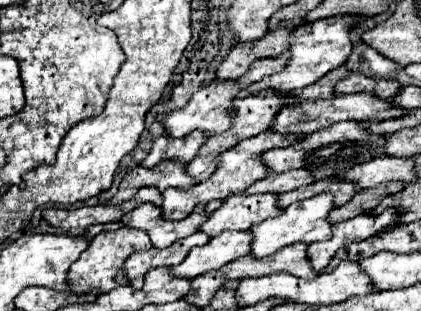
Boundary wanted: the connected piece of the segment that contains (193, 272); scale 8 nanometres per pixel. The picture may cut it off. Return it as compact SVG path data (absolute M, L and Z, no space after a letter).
M222 232L210 238L208 244L194 248L186 260L178 266L172 266L174 276L196 278L208 270L218 270L224 264L250 254L252 250L252 232Z

